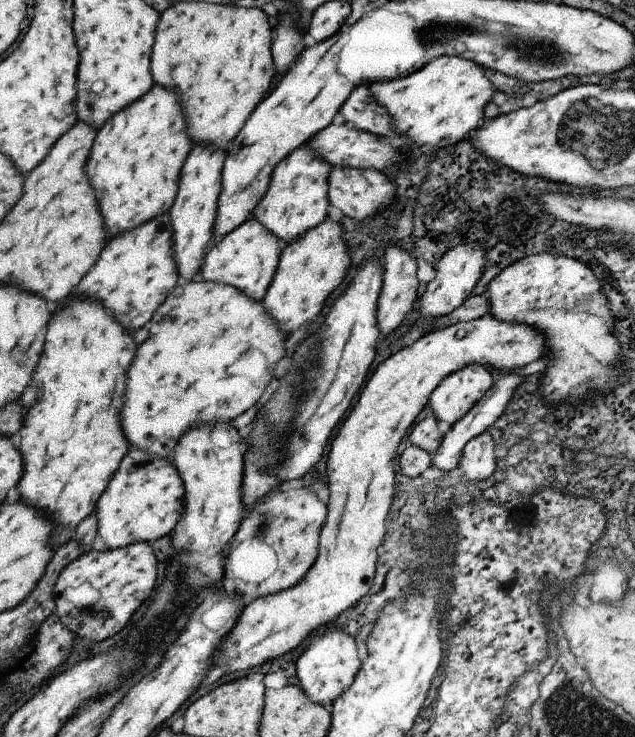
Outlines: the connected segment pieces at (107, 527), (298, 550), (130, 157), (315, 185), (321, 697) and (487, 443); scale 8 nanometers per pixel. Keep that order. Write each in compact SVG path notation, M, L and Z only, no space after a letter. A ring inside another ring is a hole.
M131 450L121 460L121 472L109 480L109 488L101 494L101 504L97 504L97 546L117 550L139 542L149 544L169 534L185 512L183 502L185 484L175 464L143 450Z
M305 488L287 492L275 490L265 496L265 500L259 500L251 512L245 512L237 540L229 544L225 556L225 578L233 584L235 596L239 594L243 604L249 606L255 600L275 596L301 584L317 556L317 536L323 518L325 506Z
M163 86L153 88L149 96L145 94L107 122L109 124L105 124L105 128L99 128L97 144L93 144L93 156L89 156L89 180L93 180L93 188L97 188L97 200L101 200L101 212L105 212L105 228L109 228L109 234L115 236L117 232L127 232L143 222L147 224L159 214L167 214L171 204L175 204L183 160L193 144L185 132L185 120L173 90Z
M303 144L283 162L279 162L271 174L269 190L263 200L257 204L251 218L263 224L269 234L275 234L283 244L291 244L301 238L305 232L317 228L323 222L323 214L327 214L327 176L331 176L333 166L317 156L317 152Z
M329 632L327 636L311 638L311 644L305 646L301 654L295 658L295 668L299 680L297 686L305 692L305 696L311 702L323 706L327 702L333 704L339 696L343 696L351 688L353 680L357 678L357 672L361 670L361 664L353 640L343 632Z
M483 432L481 436L477 436L475 440L469 440L469 444L465 444L461 460L457 464L459 478L479 482L493 474L493 470L495 470L493 442L495 440L491 440L491 434Z

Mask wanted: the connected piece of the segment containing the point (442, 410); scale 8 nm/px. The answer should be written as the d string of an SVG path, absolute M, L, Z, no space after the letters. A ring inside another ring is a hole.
M471 364L445 378L431 394L429 408L437 422L457 424L495 384L495 372L485 366Z

